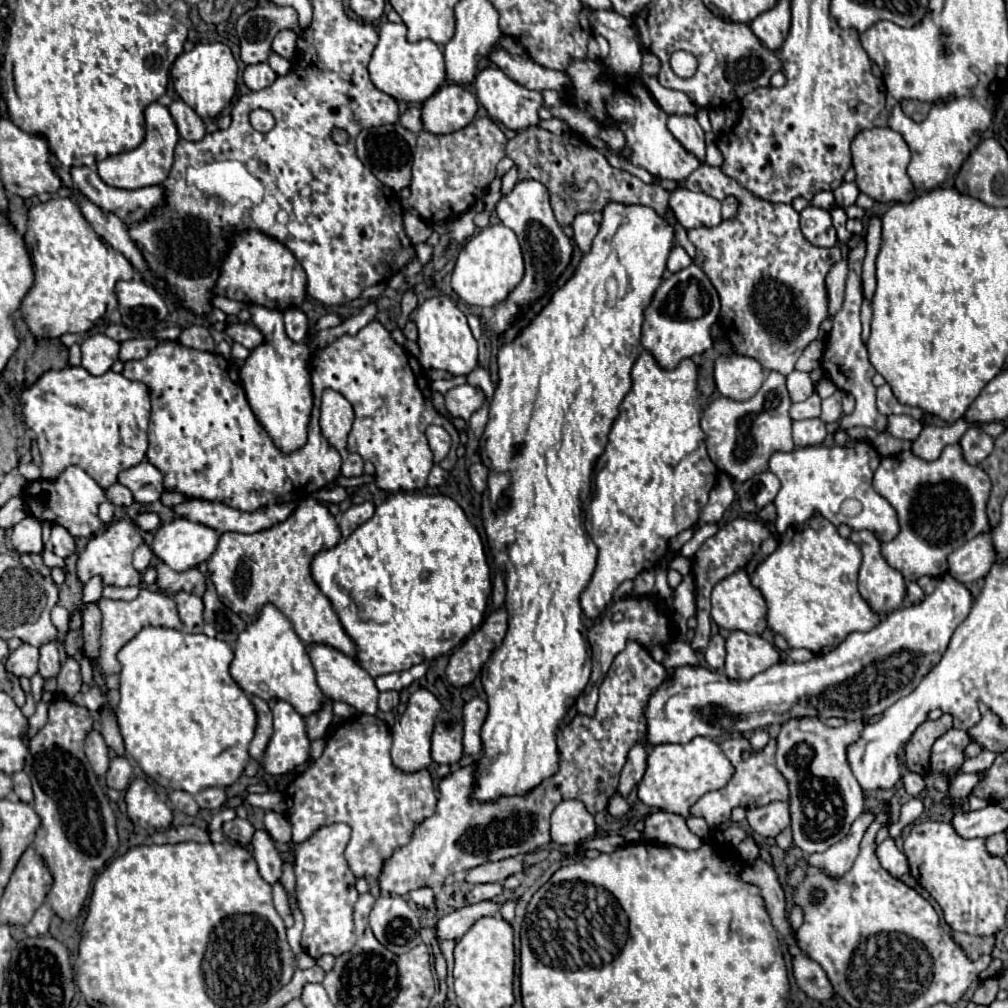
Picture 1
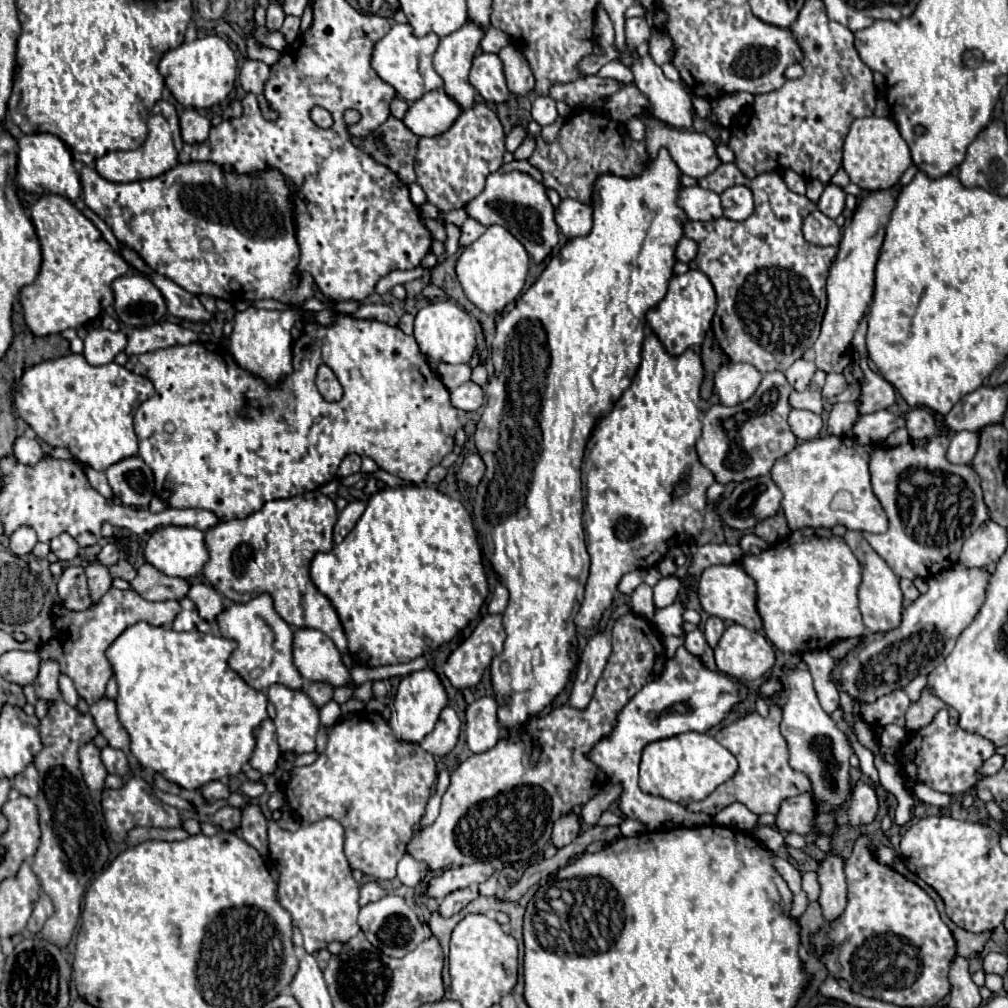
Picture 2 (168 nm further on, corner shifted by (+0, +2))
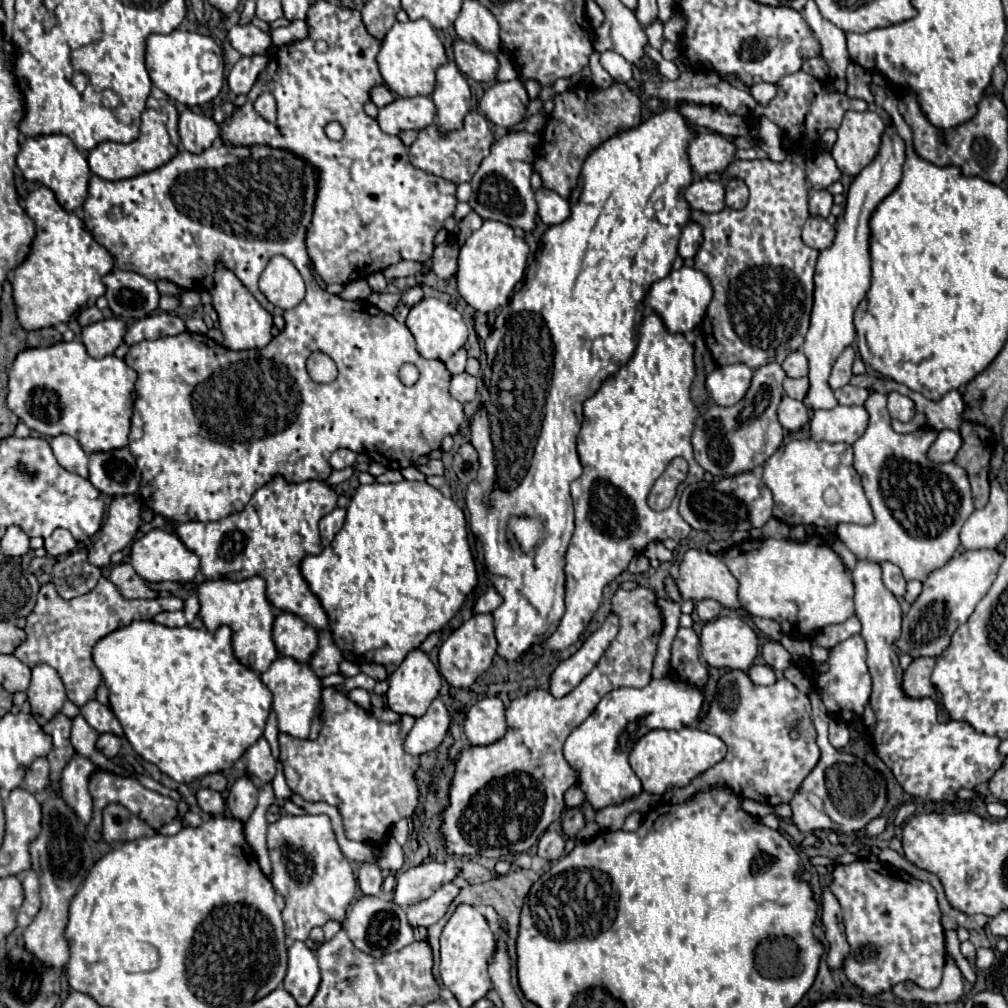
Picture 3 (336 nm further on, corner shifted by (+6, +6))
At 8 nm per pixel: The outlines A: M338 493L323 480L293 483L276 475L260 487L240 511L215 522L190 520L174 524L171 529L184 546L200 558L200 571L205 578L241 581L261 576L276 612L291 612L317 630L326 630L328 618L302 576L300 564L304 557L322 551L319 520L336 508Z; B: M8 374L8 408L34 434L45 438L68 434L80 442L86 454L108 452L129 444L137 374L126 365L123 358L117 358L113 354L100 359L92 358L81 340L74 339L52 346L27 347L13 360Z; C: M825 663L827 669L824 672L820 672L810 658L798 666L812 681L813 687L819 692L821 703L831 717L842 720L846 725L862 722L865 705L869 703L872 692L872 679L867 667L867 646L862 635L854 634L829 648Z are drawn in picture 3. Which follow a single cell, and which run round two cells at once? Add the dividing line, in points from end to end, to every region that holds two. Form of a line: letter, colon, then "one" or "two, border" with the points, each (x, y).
A: one
B: one
C: one

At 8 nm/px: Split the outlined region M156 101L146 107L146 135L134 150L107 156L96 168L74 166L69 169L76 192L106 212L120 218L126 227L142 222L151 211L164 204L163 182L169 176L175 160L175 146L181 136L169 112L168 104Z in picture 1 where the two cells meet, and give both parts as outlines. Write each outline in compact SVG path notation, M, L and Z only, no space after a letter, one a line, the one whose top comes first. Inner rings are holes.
M156 101L146 107L145 124L146 135L144 141L134 150L107 156L96 165L96 170L108 186L115 186L125 190L137 190L144 186L163 185L169 176L171 166L175 160L175 146L181 136L169 112L168 104L162 106L162 101Z
M74 166L69 169L69 172L76 192L83 194L87 200L96 204L98 208L106 212L112 212L124 222L126 227L147 219L151 215L151 211L154 211L160 204L164 204L163 185L144 186L144 188L137 188L137 190L125 190L115 186L108 186L106 182L102 181L96 168Z

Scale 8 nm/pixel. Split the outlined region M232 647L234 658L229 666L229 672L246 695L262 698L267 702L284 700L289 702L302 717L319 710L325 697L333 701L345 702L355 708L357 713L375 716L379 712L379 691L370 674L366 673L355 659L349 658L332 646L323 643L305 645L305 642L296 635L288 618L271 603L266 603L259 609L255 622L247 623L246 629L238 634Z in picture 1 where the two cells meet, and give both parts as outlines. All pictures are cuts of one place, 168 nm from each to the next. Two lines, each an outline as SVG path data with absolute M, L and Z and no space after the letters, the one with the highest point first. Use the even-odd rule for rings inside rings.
M266 603L261 607L255 622L247 623L246 629L238 634L238 638L232 647L234 658L229 666L229 672L234 681L246 692L246 695L262 698L267 702L277 699L284 700L289 702L302 717L319 710L325 696L318 687L318 682L316 682L316 673L314 673L312 662L308 657L308 646L296 635L296 631L294 631L288 618L274 605Z
M323 643L310 644L307 647L308 657L312 662L316 682L326 698L342 701L355 708L357 713L375 716L379 712L379 691L374 680L366 670L359 666L355 659Z

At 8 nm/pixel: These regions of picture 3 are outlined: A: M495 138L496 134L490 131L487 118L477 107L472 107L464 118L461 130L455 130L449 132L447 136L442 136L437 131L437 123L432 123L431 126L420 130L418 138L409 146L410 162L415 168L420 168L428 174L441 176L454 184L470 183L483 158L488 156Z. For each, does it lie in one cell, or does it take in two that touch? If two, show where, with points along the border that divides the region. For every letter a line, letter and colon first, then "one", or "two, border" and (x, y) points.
A: one

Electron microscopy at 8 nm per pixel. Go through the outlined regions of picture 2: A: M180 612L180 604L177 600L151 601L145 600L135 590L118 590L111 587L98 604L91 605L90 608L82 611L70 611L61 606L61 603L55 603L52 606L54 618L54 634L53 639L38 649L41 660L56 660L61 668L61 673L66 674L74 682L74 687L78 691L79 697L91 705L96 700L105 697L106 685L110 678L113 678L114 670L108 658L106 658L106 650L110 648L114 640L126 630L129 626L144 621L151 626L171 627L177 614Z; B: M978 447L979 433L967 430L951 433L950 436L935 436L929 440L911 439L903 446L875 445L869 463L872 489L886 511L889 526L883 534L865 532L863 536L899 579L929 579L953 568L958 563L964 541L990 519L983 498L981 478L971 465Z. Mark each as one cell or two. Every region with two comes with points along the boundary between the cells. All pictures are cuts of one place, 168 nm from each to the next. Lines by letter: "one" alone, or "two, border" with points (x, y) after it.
A: one
B: two, border (950, 436), (946, 457), (953, 463), (970, 465)

